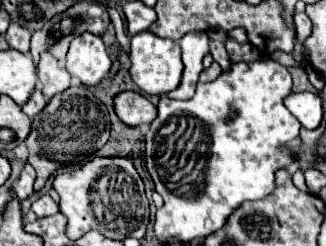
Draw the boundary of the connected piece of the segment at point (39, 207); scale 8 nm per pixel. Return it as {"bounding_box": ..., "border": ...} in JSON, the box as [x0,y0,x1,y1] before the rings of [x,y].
{"bounding_box":[32,194,58,218],"border":[[[44,194],[44,196],[40,196],[38,200],[32,202],[32,212],[34,212],[38,218],[42,218],[42,216],[52,216],[52,214],[58,212],[58,204],[50,198],[50,194]]]}

